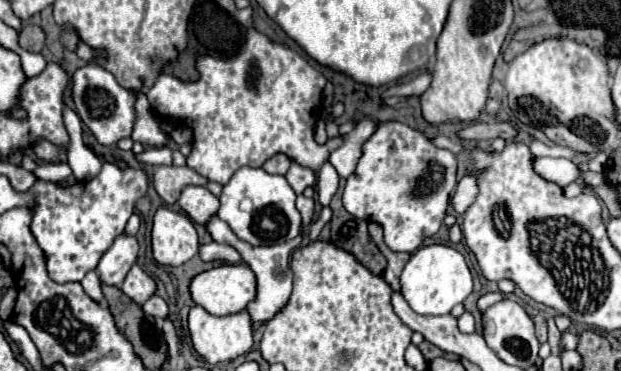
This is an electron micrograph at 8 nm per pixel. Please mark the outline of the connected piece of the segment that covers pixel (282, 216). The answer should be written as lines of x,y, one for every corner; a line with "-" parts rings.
238,169
220,195
218,217
224,219
230,229
250,245
274,245
294,239
300,229
300,213
294,205
296,193
288,185
284,175
270,175
264,169

